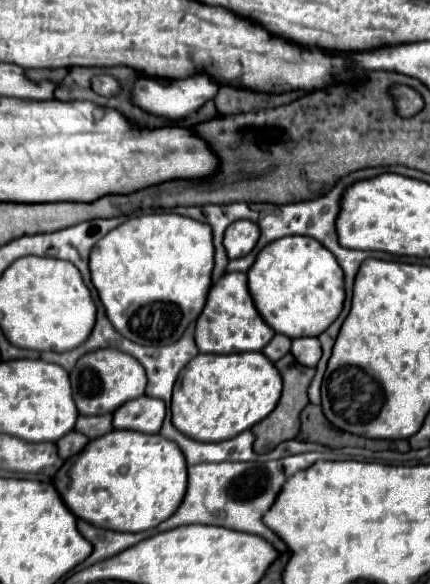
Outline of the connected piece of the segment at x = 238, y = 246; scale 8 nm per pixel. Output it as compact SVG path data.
M233 222L233 226L229 226L225 230L223 236L223 246L227 250L229 258L241 258L245 254L249 254L255 244L257 244L257 226L253 226L253 222Z

